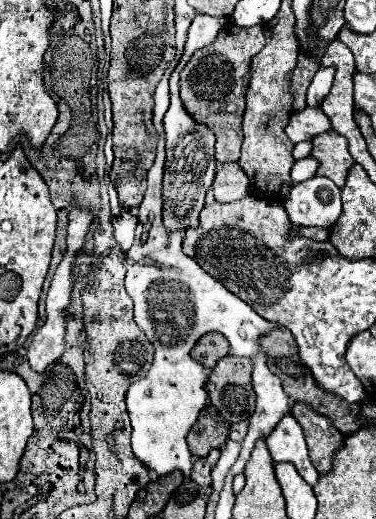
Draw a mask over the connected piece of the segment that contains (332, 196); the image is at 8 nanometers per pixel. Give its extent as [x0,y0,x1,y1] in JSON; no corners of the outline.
[284,178,342,228]

